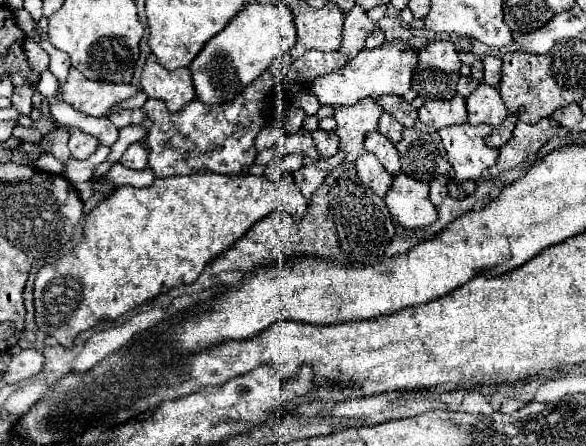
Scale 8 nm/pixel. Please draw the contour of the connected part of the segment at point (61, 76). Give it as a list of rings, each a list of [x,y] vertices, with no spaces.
[[[41,32],[39,34],[41,38],[39,38],[39,46],[49,54],[49,58],[51,58],[51,66],[49,66],[49,70],[51,70],[51,74],[57,78],[57,82],[59,82],[59,92],[57,92],[57,98],[59,100],[63,100],[63,82],[65,82],[65,78],[67,78],[67,72],[69,72],[69,68],[71,68],[71,62],[69,62],[69,56],[67,54],[63,54],[61,50],[57,50],[53,44],[51,44],[51,40],[47,38],[47,34],[45,32]]]

